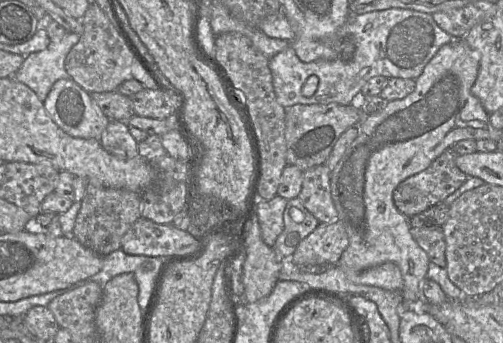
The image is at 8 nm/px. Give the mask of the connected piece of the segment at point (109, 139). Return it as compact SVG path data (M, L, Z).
M111 120L102 133L100 143L108 153L120 159L139 156L138 142L130 134L127 122Z

